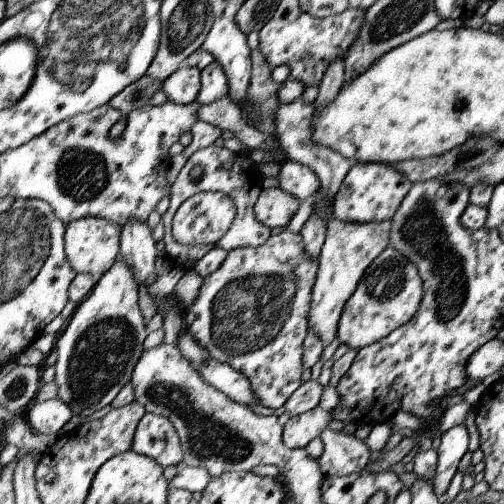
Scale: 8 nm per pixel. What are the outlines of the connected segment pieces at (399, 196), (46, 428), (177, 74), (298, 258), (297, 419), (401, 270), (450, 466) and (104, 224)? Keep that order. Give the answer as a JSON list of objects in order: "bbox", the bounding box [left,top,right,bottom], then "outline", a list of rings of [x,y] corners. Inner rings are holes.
[{"bbox":[334,163,413,222],"outline":[[[356,163],[350,167],[338,194],[334,196],[334,216],[340,222],[382,222],[391,221],[398,212],[413,183],[388,163]]]},{"bbox":[25,397,74,435],"outline":[[[57,397],[45,402],[33,403],[25,417],[34,432],[58,435],[58,431],[72,419],[72,416],[74,412],[70,404]]]},{"bbox":[161,67,200,106],"outline":[[[178,67],[162,81],[161,90],[168,101],[186,106],[194,103],[200,92],[200,69],[196,67]]]},{"bbox":[183,230,319,408],"outline":[[[288,230],[270,238],[259,247],[227,252],[224,262],[210,276],[203,278],[196,300],[183,311],[185,330],[210,353],[211,358],[229,364],[247,378],[262,406],[280,408],[302,384],[302,340],[307,340],[311,300],[319,278],[319,258],[308,254],[300,232]]]},{"bbox":[283,405,330,449],"outline":[[[315,405],[312,409],[298,416],[291,416],[283,429],[283,441],[292,449],[301,449],[320,437],[330,424],[330,411]]]},{"bbox":[339,246,424,351],"outline":[[[392,246],[386,247],[363,274],[358,288],[347,301],[339,321],[340,342],[349,349],[359,351],[374,342],[382,341],[396,328],[410,322],[416,316],[424,296],[422,283],[416,265]]]},{"bbox":[432,425,469,500],"outline":[[[465,425],[454,426],[453,428],[440,433],[439,437],[441,444],[438,446],[437,450],[437,468],[436,474],[432,480],[432,490],[434,490],[434,494],[442,500],[446,495],[454,474],[456,474],[458,470],[458,464],[462,459],[462,456],[468,452],[469,437]]]},{"bbox":[66,217,122,281],"outline":[[[84,217],[66,226],[66,256],[76,273],[90,274],[98,281],[119,256],[122,227],[108,219]]]}]

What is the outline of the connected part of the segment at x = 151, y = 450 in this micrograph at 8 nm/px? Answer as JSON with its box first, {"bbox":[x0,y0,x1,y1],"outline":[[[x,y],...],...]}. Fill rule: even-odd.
{"bbox":[131,413,186,468],"outline":[[[150,413],[140,419],[131,449],[155,459],[164,468],[183,463],[186,452],[171,419]]]}

